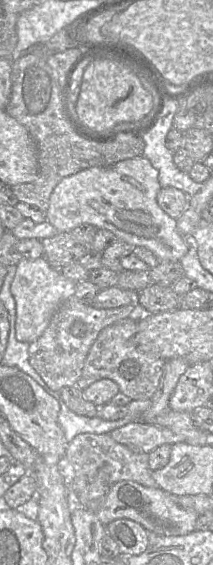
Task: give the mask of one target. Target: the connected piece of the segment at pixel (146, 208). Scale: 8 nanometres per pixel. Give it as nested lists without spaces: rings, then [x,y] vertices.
[[[144,156],[121,160],[110,166],[89,167],[64,177],[54,188],[50,196],[46,220],[59,233],[71,232],[82,224],[97,229],[107,229],[117,239],[133,246],[150,250],[159,261],[180,262],[188,250],[188,241],[177,230],[177,219],[166,214],[157,203],[157,194],[162,187],[158,181],[158,170]]]

